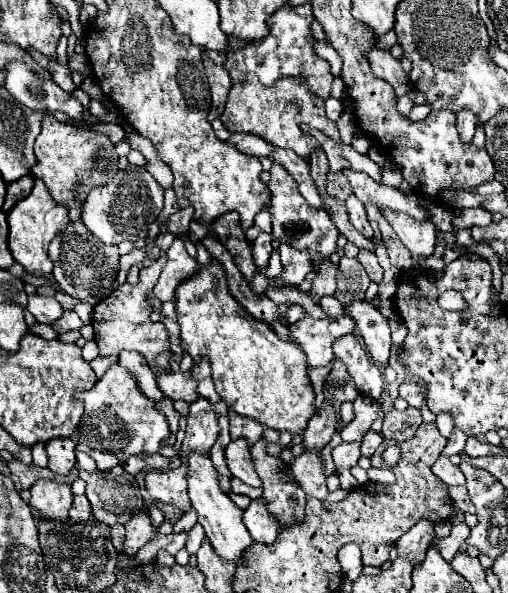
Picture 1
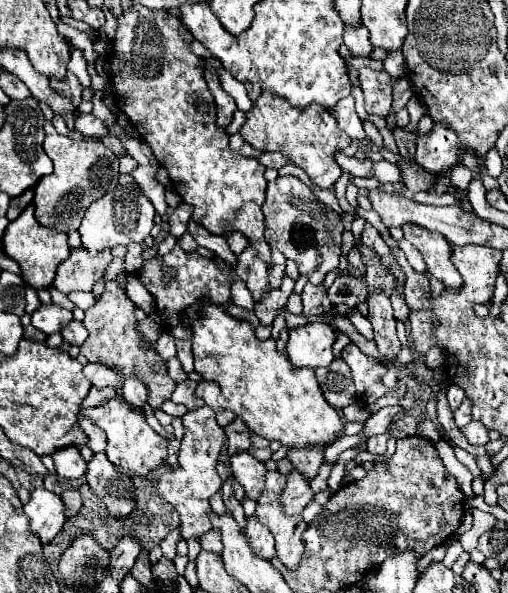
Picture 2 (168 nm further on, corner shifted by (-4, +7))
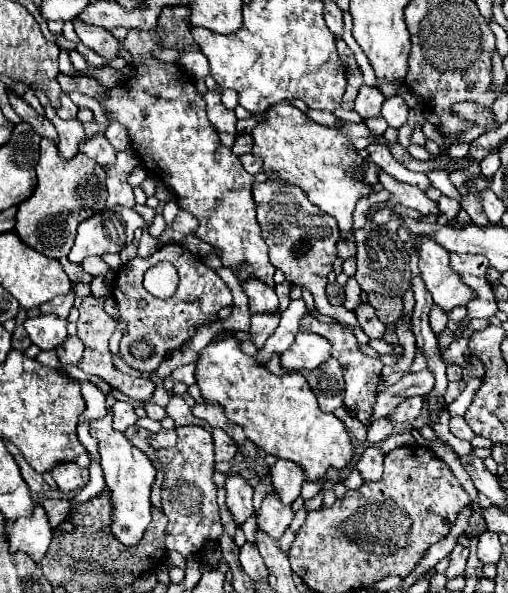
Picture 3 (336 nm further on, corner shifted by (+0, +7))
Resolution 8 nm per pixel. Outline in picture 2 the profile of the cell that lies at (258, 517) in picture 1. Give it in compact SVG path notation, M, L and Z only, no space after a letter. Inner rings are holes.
M255 516L251 520L247 520L245 536L247 536L247 542L251 542L251 548L257 556L263 556L263 560L273 560L275 558L273 536L263 524L259 524L259 520Z

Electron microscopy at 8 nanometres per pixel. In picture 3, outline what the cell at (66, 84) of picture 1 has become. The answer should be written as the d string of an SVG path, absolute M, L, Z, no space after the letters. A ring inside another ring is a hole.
M63 92L63 94L61 94L61 106L57 108L57 114L67 120L67 118L75 118L75 116L77 116L77 110L79 110L79 108L77 108L77 106L71 102L71 98Z

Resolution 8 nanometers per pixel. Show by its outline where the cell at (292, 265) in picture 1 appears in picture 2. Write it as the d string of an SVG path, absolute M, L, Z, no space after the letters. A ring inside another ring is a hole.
M283 276L281 288L277 288L277 290L271 288L269 294L261 302L255 304L255 316L259 318L261 326L271 326L273 324L275 316L285 308L289 296L293 294L293 286L295 286L295 282L289 276Z

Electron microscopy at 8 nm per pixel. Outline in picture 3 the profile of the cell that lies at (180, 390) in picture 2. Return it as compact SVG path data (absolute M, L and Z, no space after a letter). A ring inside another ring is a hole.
M189 392L185 394L171 394L169 398L169 404L165 406L167 410L167 416L171 416L175 420L175 426L187 426L187 424L201 424L205 426L203 420L195 418L191 414L191 404L195 404L195 400L189 396Z

